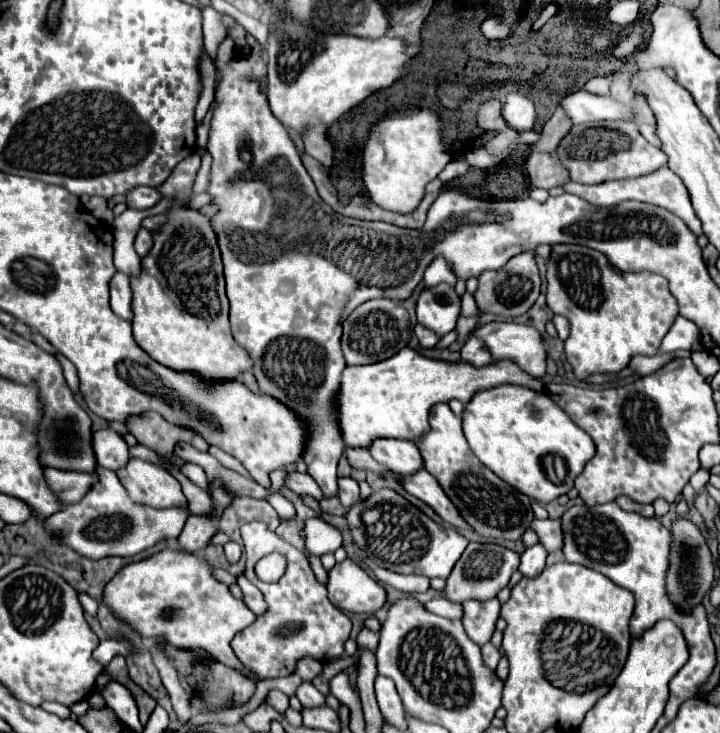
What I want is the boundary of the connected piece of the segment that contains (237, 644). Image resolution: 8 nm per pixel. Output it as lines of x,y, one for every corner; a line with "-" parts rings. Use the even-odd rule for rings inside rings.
249,522
241,528
243,548
245,548
245,576
263,592
269,612
257,618
249,628
241,630
233,640
231,648
235,656
261,678
289,676
295,670
299,658
311,656
315,660
335,660
343,656
345,640
351,632
351,620
335,608
327,598
327,588
315,578
307,558
295,546
279,538
267,528
265,522
-
271,552
281,552
287,558
287,572
275,584
265,584
257,580
253,566
257,560

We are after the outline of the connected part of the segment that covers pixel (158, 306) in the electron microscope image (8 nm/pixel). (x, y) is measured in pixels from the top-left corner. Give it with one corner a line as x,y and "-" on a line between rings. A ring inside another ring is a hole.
191,154
175,166
171,176
159,186
165,198
177,198
177,202
169,210
169,222
161,232
153,234
153,246
147,258
141,260
141,274
131,278
135,312
133,338
153,360
175,372
193,372
205,382
237,380
241,372
253,368
253,360
231,334
229,300
225,296
223,263
215,232
211,232
209,218
197,210
183,208
183,202
191,196
199,166
201,158
-
159,284
163,284
163,290

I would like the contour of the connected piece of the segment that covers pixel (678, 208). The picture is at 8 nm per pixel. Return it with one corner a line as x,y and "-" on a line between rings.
667,166
659,168
653,174
647,174
647,176
641,176
641,178
633,178
633,180
613,180
613,182
603,182
603,184
595,184
595,186
585,186
585,184
579,184
579,182
567,182
565,190
569,194
575,194
575,196
583,198
583,200
589,200
589,204
595,206
595,208
611,208
611,206
615,206
619,202
625,202
625,200
639,200
639,202
645,202
645,204
661,206
661,208
667,208
669,212
673,212
675,216
679,216
687,224
687,228
691,228
691,232
695,236
703,234
701,232
701,222
693,212
687,188
675,176
675,172
671,172

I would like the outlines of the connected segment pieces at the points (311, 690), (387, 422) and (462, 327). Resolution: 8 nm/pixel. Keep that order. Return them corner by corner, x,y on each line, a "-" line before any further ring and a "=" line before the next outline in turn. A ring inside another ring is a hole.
303,682
297,688
297,698
305,708
315,708
315,706
323,706
325,704
325,696
311,682
=
403,348
389,360
369,366
347,366
341,376
339,422
347,448
369,448
375,438
405,438
413,440
427,432
427,414
433,404
453,398
467,404
477,390
499,384
523,384
537,392
545,392
545,382
527,376
515,362
501,360
475,368
467,362
445,362
419,354
413,348
=
461,316
459,322
457,322
457,330
459,330
459,334
463,336
463,338
459,338
459,340
465,340
465,336
475,330
475,316

